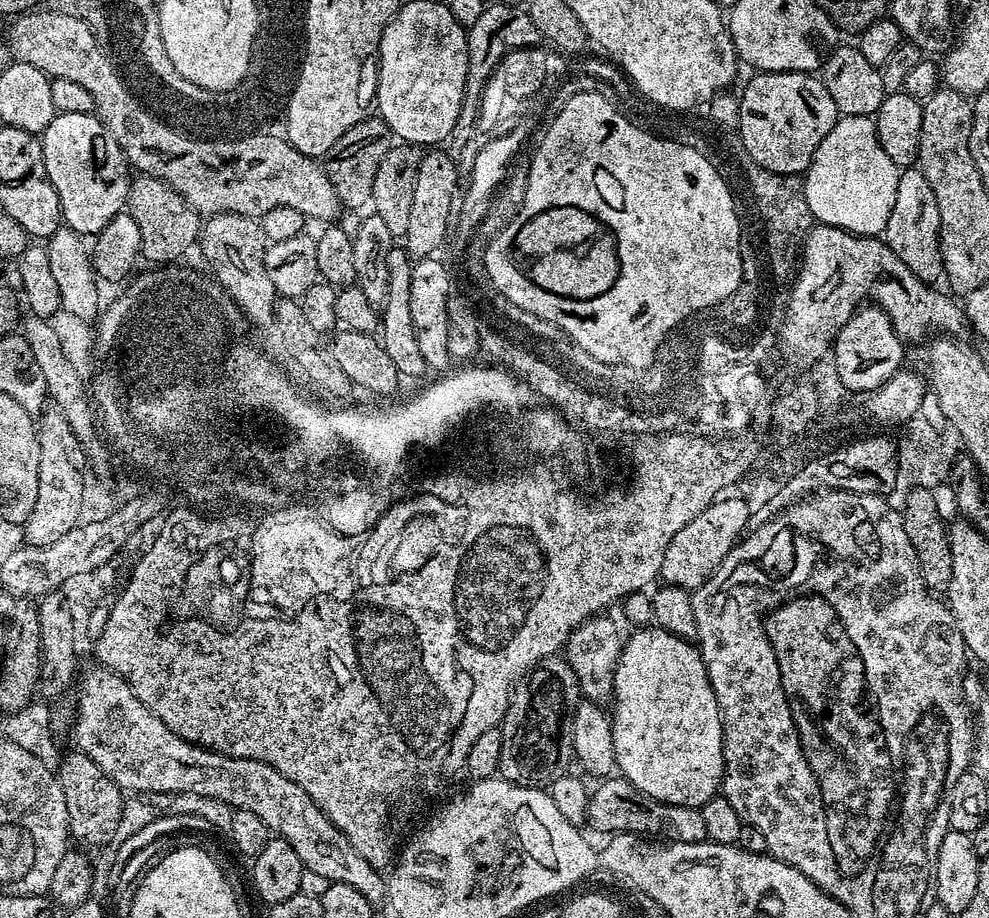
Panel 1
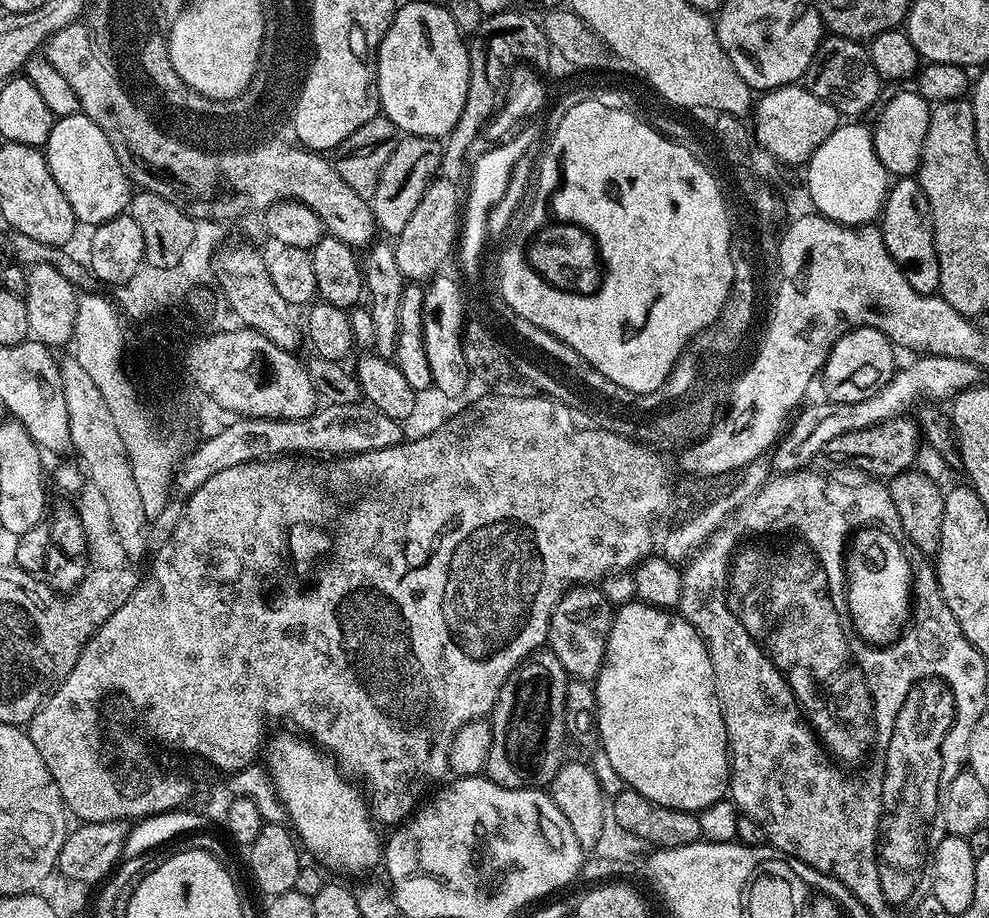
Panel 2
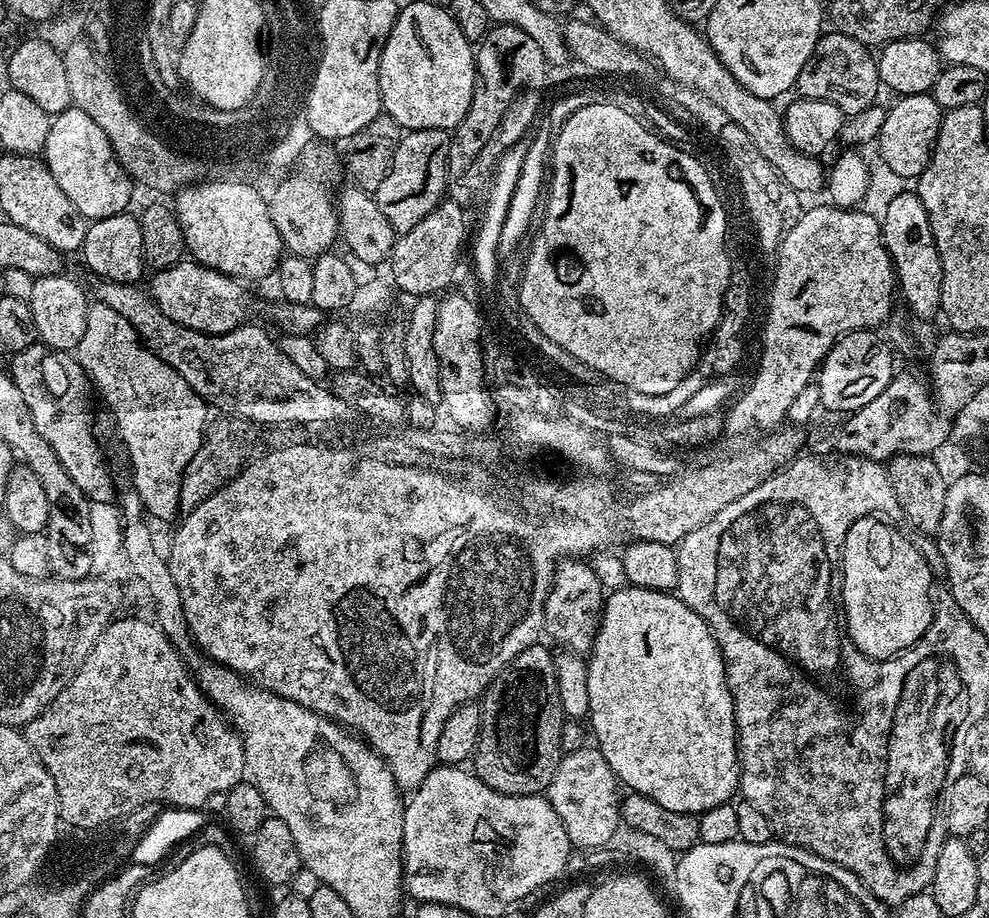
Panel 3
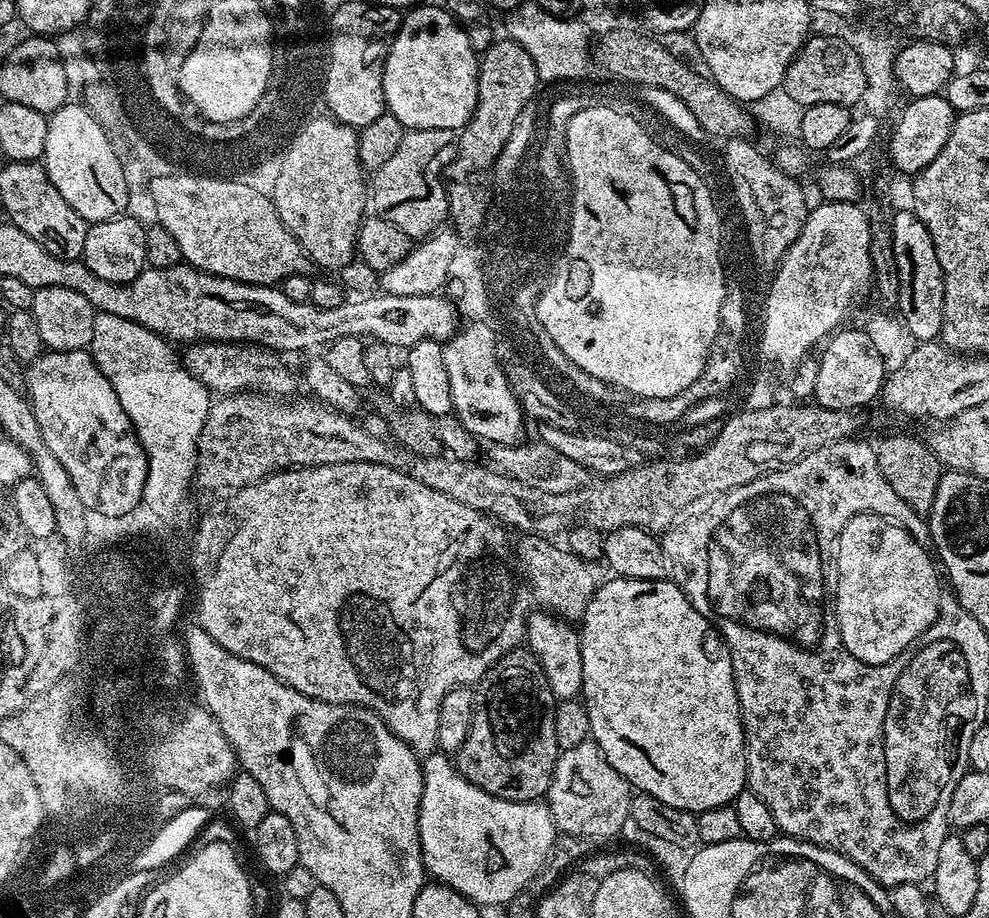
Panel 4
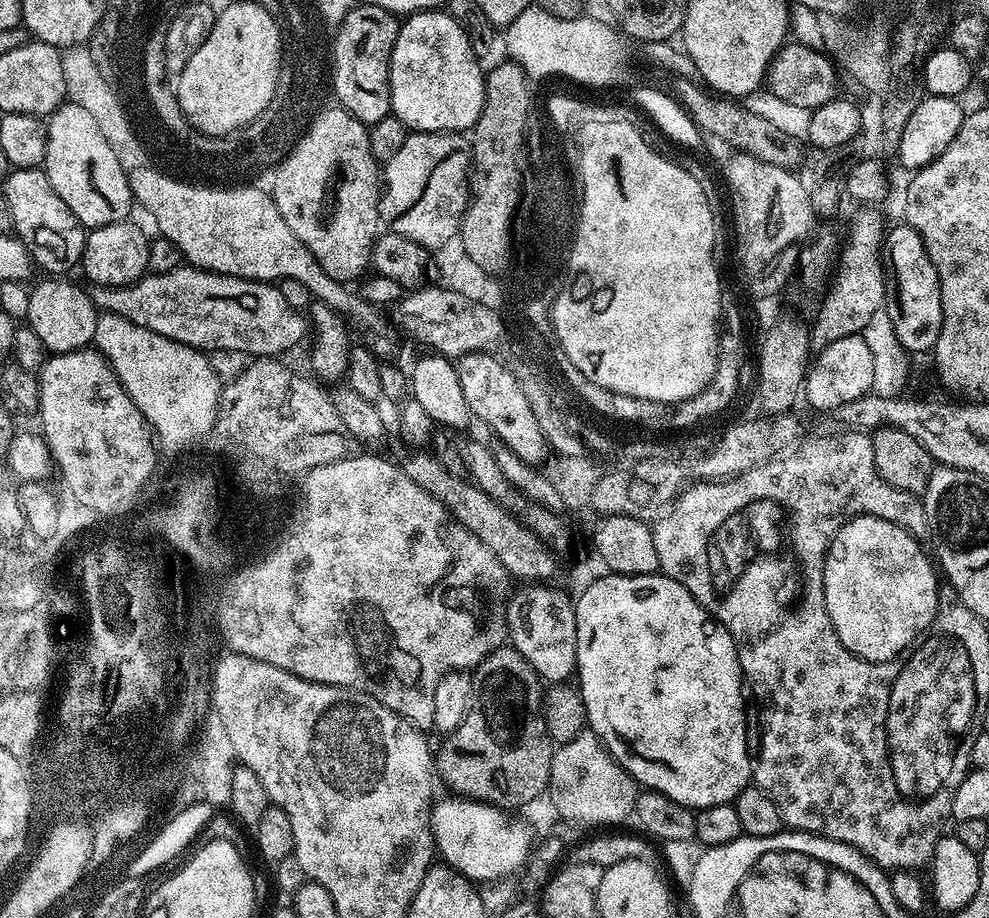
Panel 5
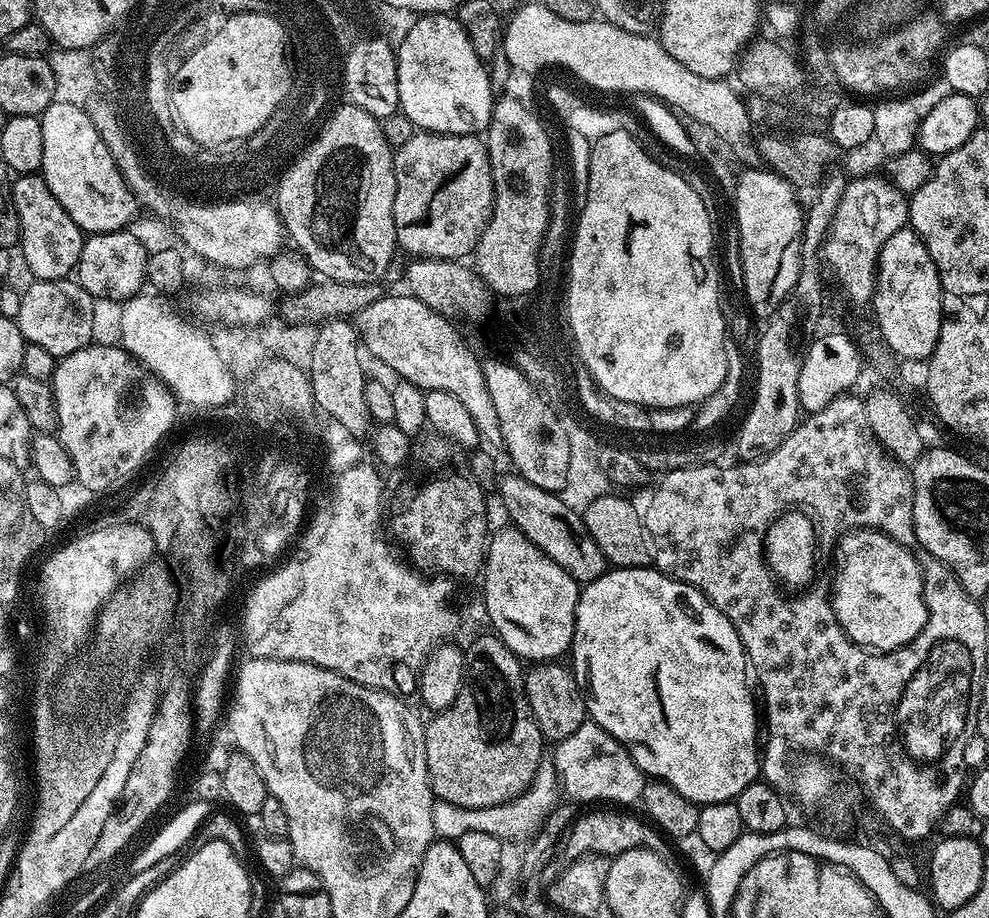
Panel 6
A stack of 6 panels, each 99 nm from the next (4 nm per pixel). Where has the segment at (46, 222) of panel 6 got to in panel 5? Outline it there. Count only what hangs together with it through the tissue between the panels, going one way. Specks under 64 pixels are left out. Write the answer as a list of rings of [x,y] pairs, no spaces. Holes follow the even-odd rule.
[[[43,167],[18,168],[9,171],[6,182],[2,185],[6,190],[6,202],[10,206],[12,226],[17,240],[26,246],[28,255],[37,269],[45,268],[48,274],[68,274],[72,267],[81,263],[84,255],[85,225],[80,223],[58,198],[58,190],[50,186],[50,178]]]

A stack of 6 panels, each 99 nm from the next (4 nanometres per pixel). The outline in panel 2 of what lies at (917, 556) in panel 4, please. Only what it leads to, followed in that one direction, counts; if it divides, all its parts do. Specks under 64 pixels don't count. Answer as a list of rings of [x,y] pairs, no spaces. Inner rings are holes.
[[[863,529],[859,536],[864,545],[882,553],[882,564],[876,566],[864,560],[852,563],[846,570],[845,605],[851,614],[856,632],[869,644],[880,646],[897,639],[912,612],[914,568],[891,531]]]

